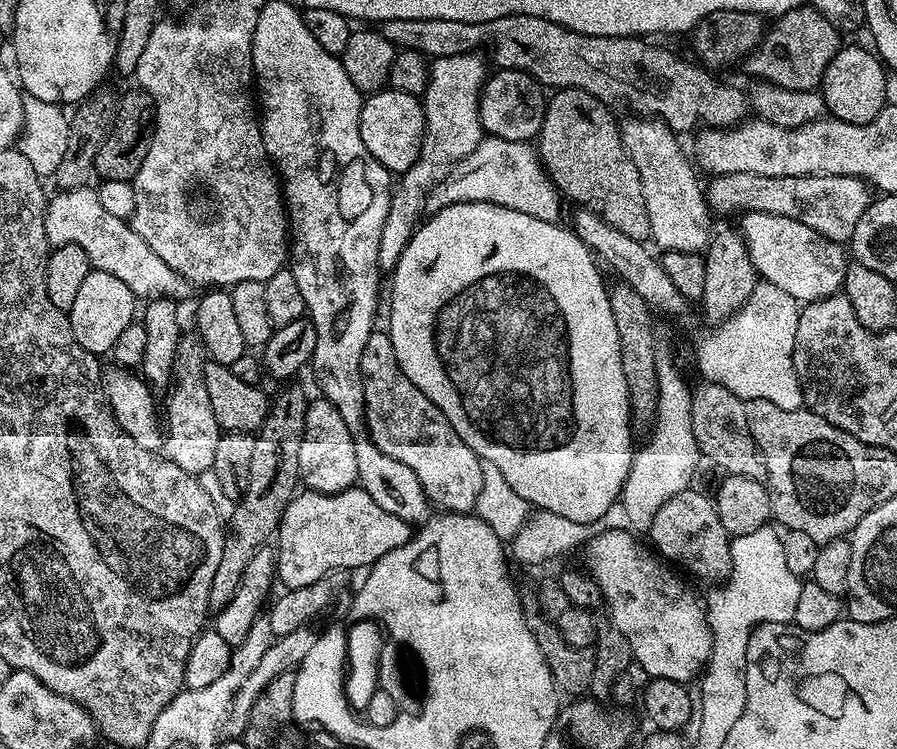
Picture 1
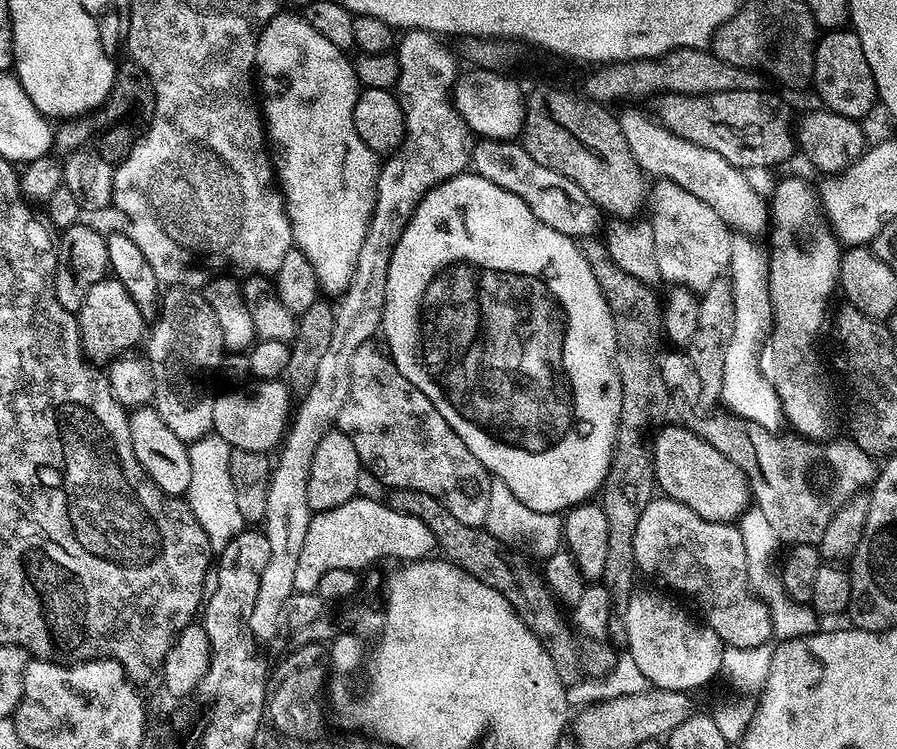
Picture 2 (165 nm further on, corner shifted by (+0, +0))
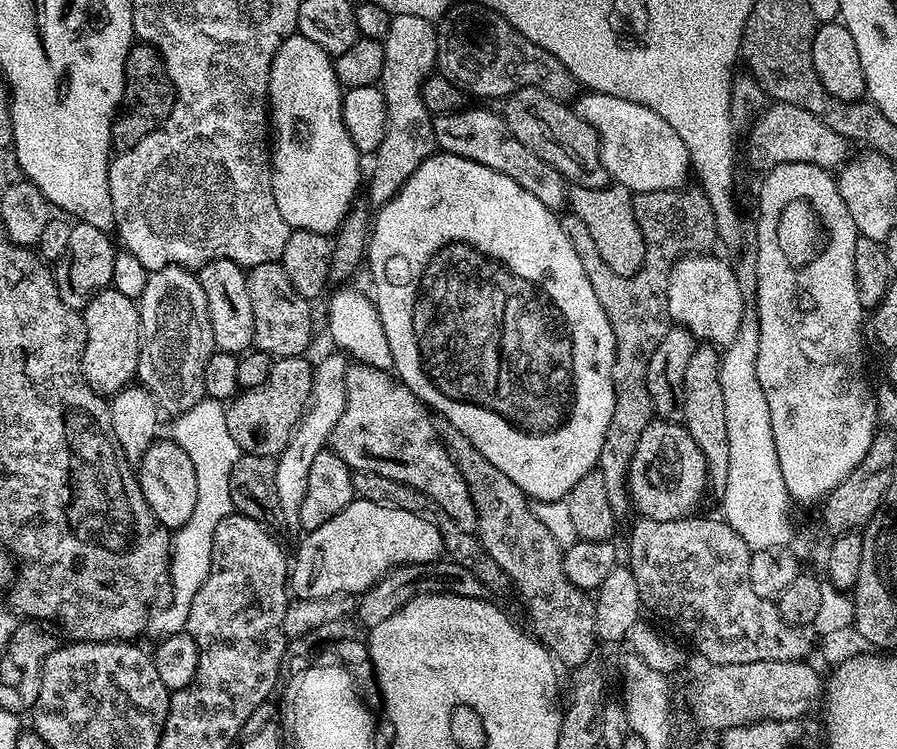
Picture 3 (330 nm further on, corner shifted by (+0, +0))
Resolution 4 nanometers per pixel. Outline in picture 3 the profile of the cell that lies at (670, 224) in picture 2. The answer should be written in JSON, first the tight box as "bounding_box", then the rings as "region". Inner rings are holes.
{"bounding_box":[668,254,746,346],"region":[[[684,254],[676,261],[668,283],[668,314],[679,327],[691,332],[697,341],[708,346],[727,346],[736,341],[742,318],[746,315],[746,297],[736,280],[733,265],[713,254]]]}

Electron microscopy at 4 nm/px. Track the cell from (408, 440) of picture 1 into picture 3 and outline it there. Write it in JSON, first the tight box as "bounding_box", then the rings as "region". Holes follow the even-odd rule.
{"bounding_box":[330,362,475,533],"region":[[[352,362],[346,374],[346,406],[332,431],[330,448],[353,472],[382,474],[402,482],[430,497],[461,530],[475,533],[474,502],[431,418],[429,409],[391,371]]]}

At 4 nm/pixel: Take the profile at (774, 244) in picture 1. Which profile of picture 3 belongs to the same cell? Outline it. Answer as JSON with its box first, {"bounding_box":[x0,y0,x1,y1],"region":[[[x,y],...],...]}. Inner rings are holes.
{"bounding_box":[574,91,690,194],"region":[[[585,91],[583,95],[575,101],[574,110],[600,135],[600,157],[615,183],[626,186],[633,194],[661,192],[671,188],[680,190],[687,185],[684,183],[688,180],[688,168],[690,172],[688,147],[682,138],[678,138],[674,126],[670,126],[666,118],[658,118],[654,110],[638,106],[638,102],[630,102],[626,98],[614,98],[610,94],[590,91]]]}

